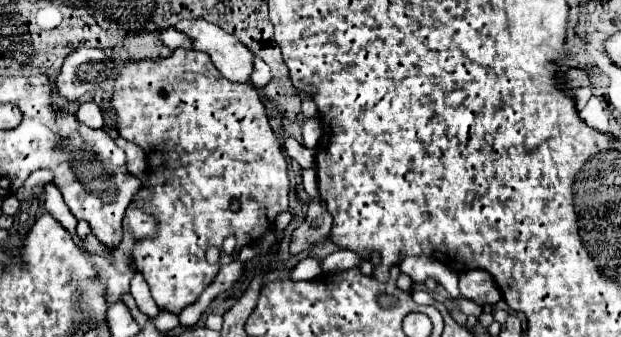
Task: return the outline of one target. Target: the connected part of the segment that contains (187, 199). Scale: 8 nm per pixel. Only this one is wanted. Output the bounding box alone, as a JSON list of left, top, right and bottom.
[113,48,287,314]

